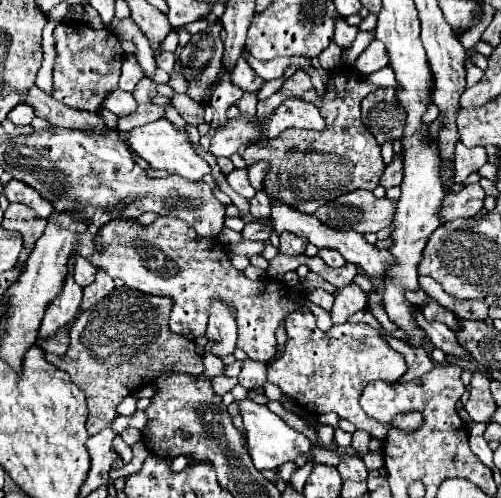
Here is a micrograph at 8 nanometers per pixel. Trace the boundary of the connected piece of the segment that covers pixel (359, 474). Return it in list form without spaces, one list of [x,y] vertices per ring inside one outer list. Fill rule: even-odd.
[[[343,456],[343,462],[337,466],[337,470],[339,470],[343,480],[357,480],[357,482],[365,482],[367,480],[367,468],[365,468],[361,458]]]

